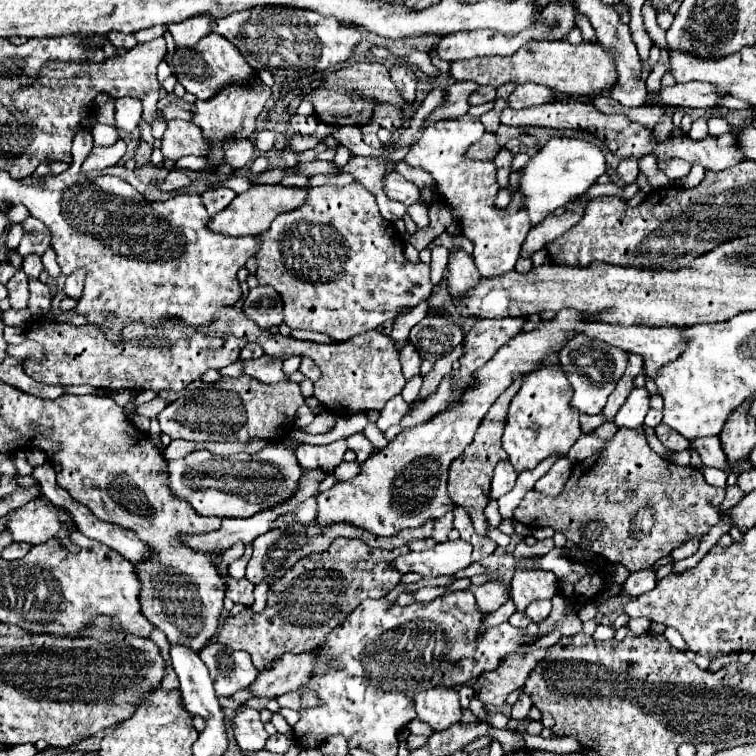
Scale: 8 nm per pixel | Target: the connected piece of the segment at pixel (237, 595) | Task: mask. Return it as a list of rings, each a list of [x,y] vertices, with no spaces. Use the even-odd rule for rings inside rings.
[[[228,576],[228,590],[226,590],[228,598],[250,608],[254,604],[252,592],[254,592],[254,584],[250,584],[248,580],[234,580],[232,576]]]

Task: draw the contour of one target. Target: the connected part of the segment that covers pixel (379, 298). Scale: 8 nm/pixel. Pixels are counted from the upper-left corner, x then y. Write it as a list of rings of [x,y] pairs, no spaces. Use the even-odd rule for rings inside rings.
[[[324,184],[308,190],[308,202],[288,214],[276,216],[268,232],[258,234],[258,282],[274,286],[284,302],[284,322],[290,328],[314,330],[334,342],[346,342],[382,322],[394,320],[404,308],[414,308],[432,294],[428,264],[412,264],[404,256],[404,240],[394,224],[378,212],[374,196],[362,184],[332,186]]]

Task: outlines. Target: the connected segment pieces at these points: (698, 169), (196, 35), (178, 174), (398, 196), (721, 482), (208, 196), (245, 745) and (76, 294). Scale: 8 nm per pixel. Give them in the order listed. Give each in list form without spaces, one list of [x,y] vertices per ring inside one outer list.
[[[699,164],[693,165],[688,176],[681,180],[681,186],[684,188],[694,188],[700,184],[705,175],[705,168]]]
[[[196,16],[194,20],[184,20],[182,24],[170,24],[170,34],[176,42],[176,48],[192,48],[202,36],[210,34],[210,24],[212,20],[206,20],[206,16]]]
[[[170,170],[168,176],[162,180],[162,182],[156,182],[156,188],[162,190],[162,192],[172,192],[172,190],[180,190],[180,188],[186,188],[190,184],[190,178],[186,176],[184,170]]]
[[[390,172],[386,176],[386,184],[384,190],[388,194],[390,200],[398,200],[404,206],[412,206],[412,204],[422,204],[422,196],[420,196],[420,188],[414,186],[412,182],[404,180],[398,172]]]
[[[702,466],[700,470],[702,470],[708,484],[712,484],[716,488],[726,488],[726,472],[724,470],[716,470],[710,466]]]
[[[216,188],[216,190],[208,190],[206,194],[202,194],[204,206],[208,208],[208,212],[214,216],[218,212],[222,212],[232,200],[234,200],[236,192],[232,192],[230,188]]]
[[[244,708],[232,720],[232,728],[234,728],[234,738],[236,738],[236,744],[240,750],[258,752],[264,748],[264,744],[268,740],[268,732],[264,730],[264,724],[260,722],[258,710]]]
[[[74,272],[74,276],[66,278],[64,294],[68,298],[74,298],[74,300],[78,300],[82,296],[82,272]]]

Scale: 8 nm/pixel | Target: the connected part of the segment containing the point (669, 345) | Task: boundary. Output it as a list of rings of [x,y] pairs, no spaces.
[[[586,324],[584,332],[592,340],[602,340],[606,344],[618,346],[628,354],[638,354],[644,360],[644,372],[648,378],[656,378],[658,370],[680,356],[682,352],[682,328],[674,326],[660,326],[660,328],[648,328],[648,326],[614,326],[614,324]]]

